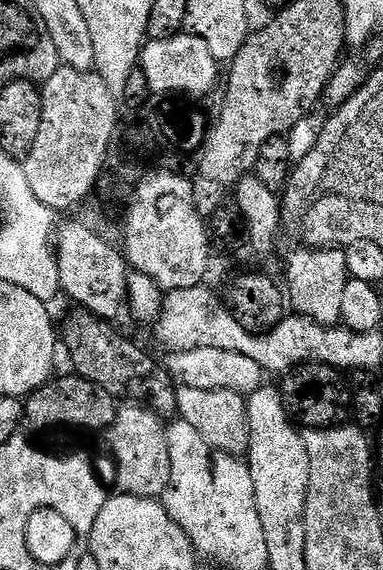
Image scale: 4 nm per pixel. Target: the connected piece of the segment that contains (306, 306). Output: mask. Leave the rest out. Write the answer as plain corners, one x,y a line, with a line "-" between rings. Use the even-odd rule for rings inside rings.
298,247
287,256
287,298
294,313
324,326
340,323
343,291
349,279
346,254
341,248

